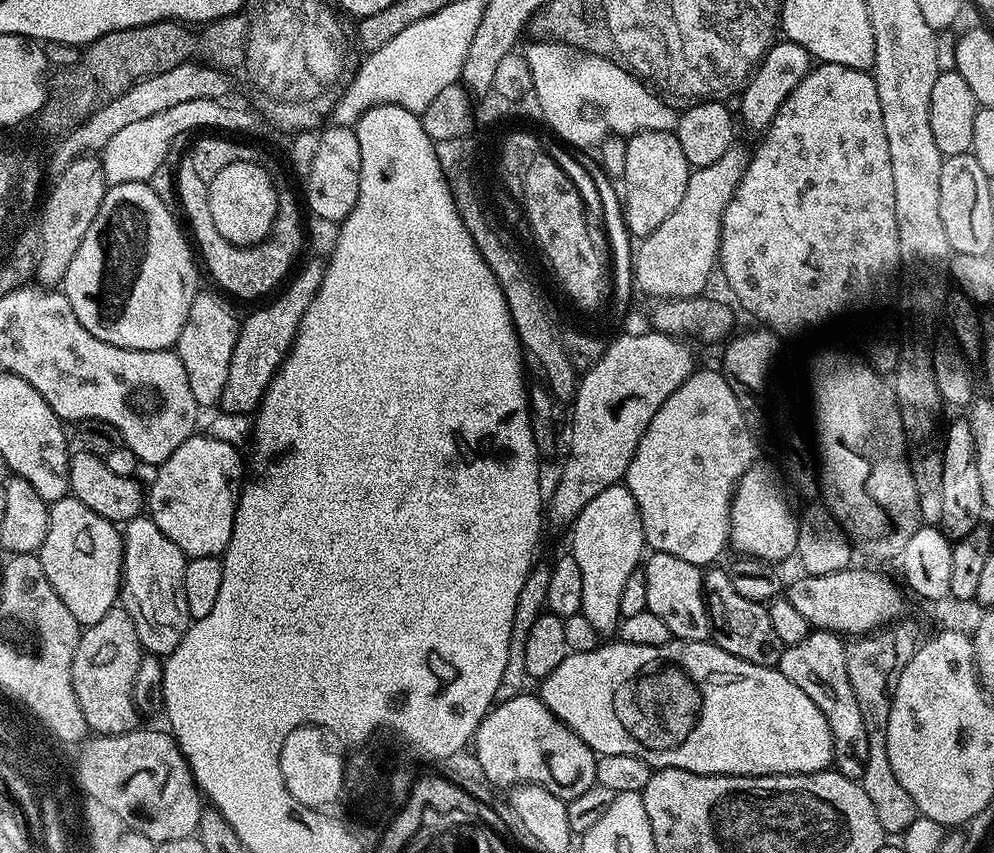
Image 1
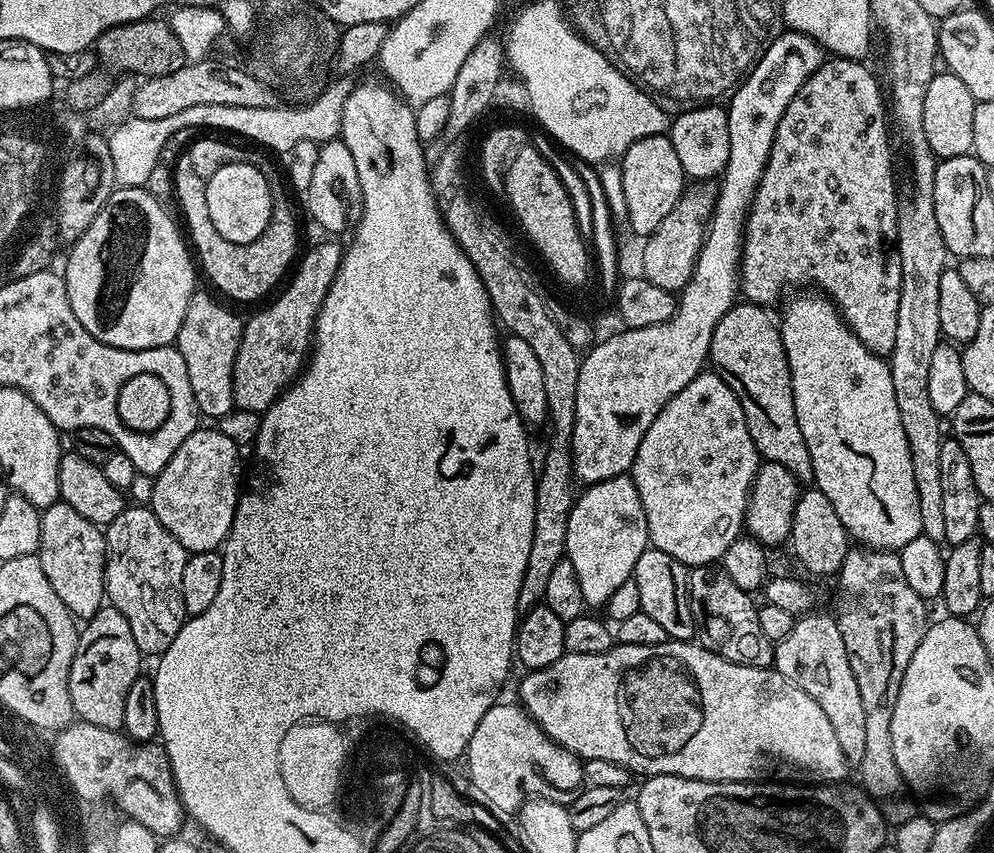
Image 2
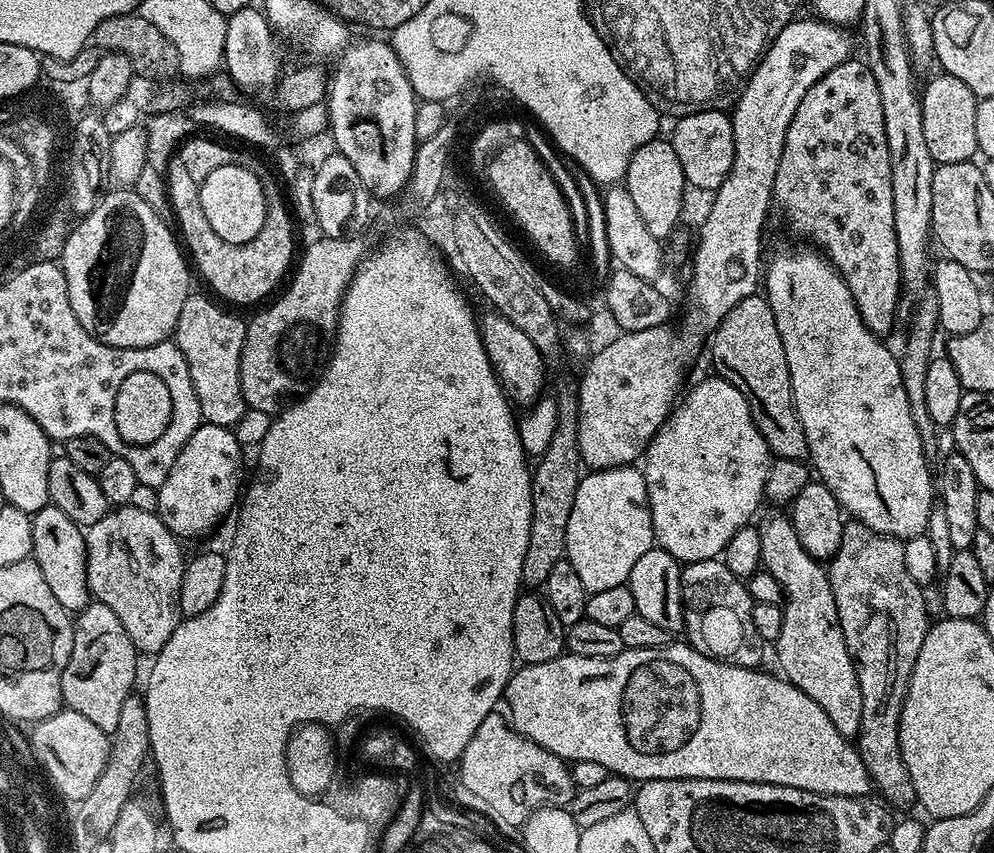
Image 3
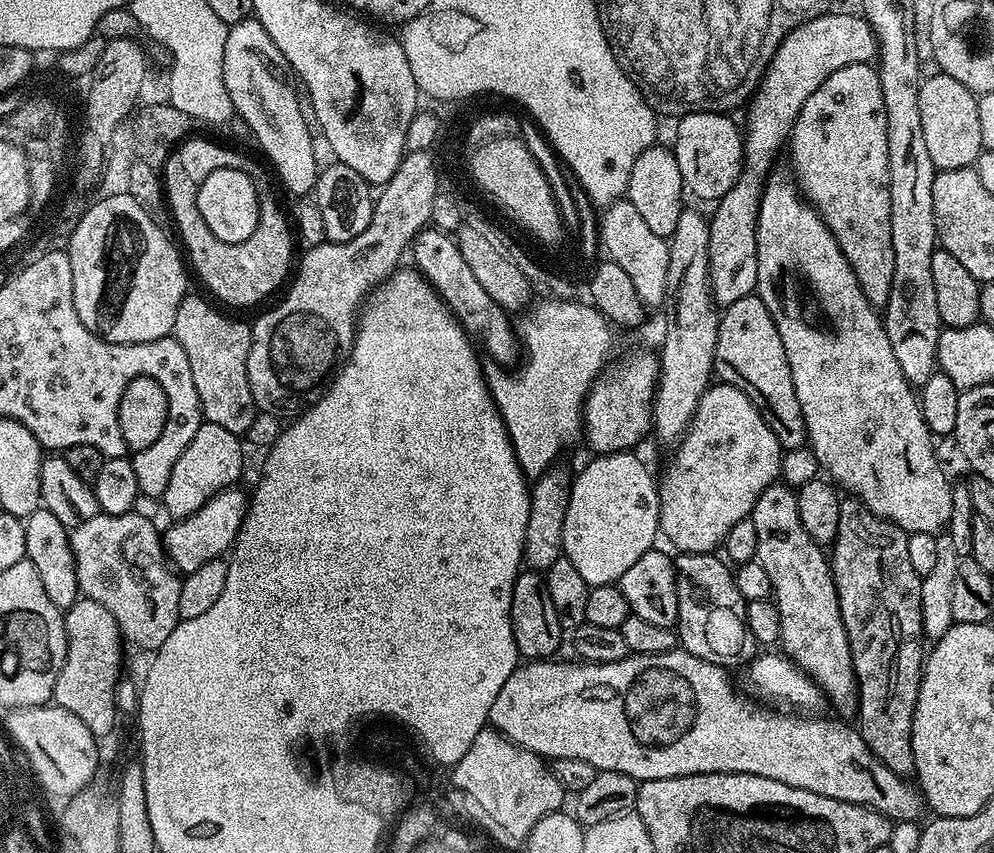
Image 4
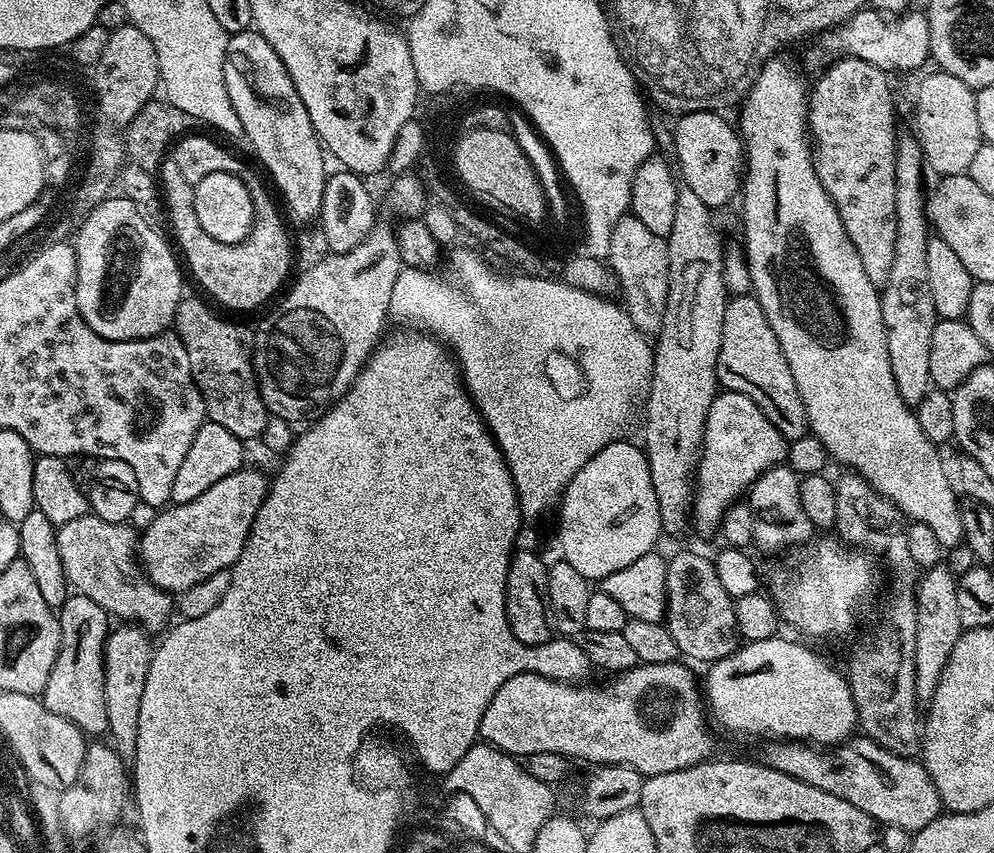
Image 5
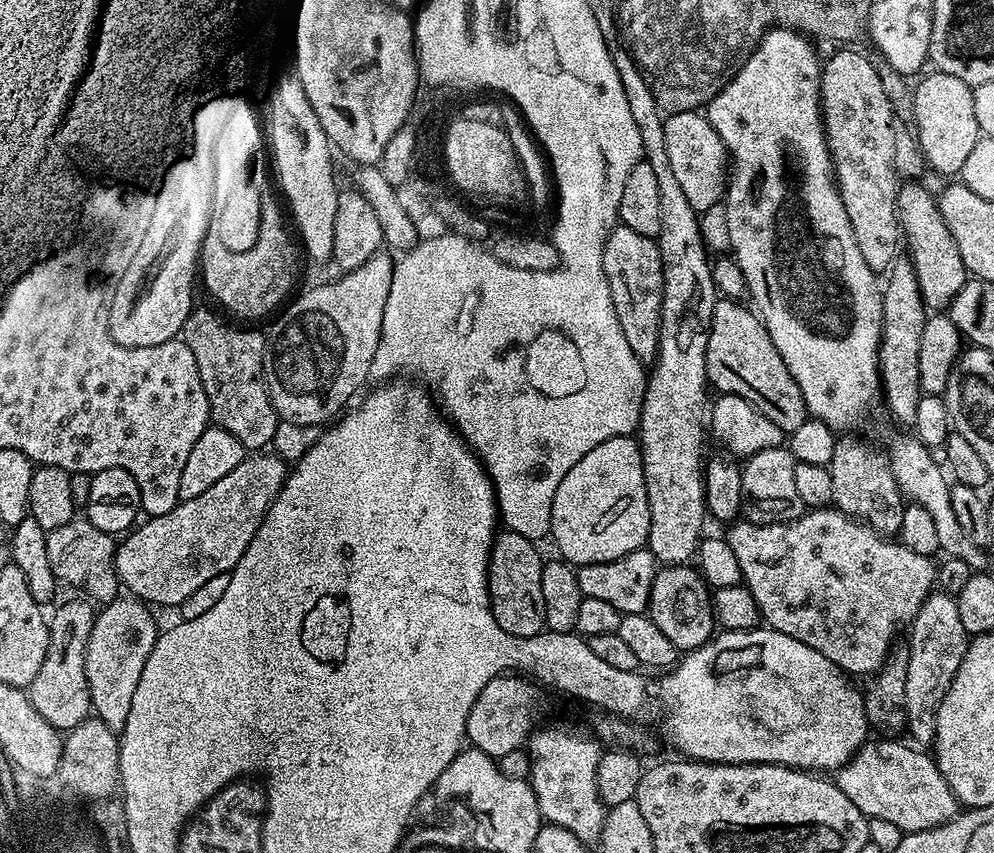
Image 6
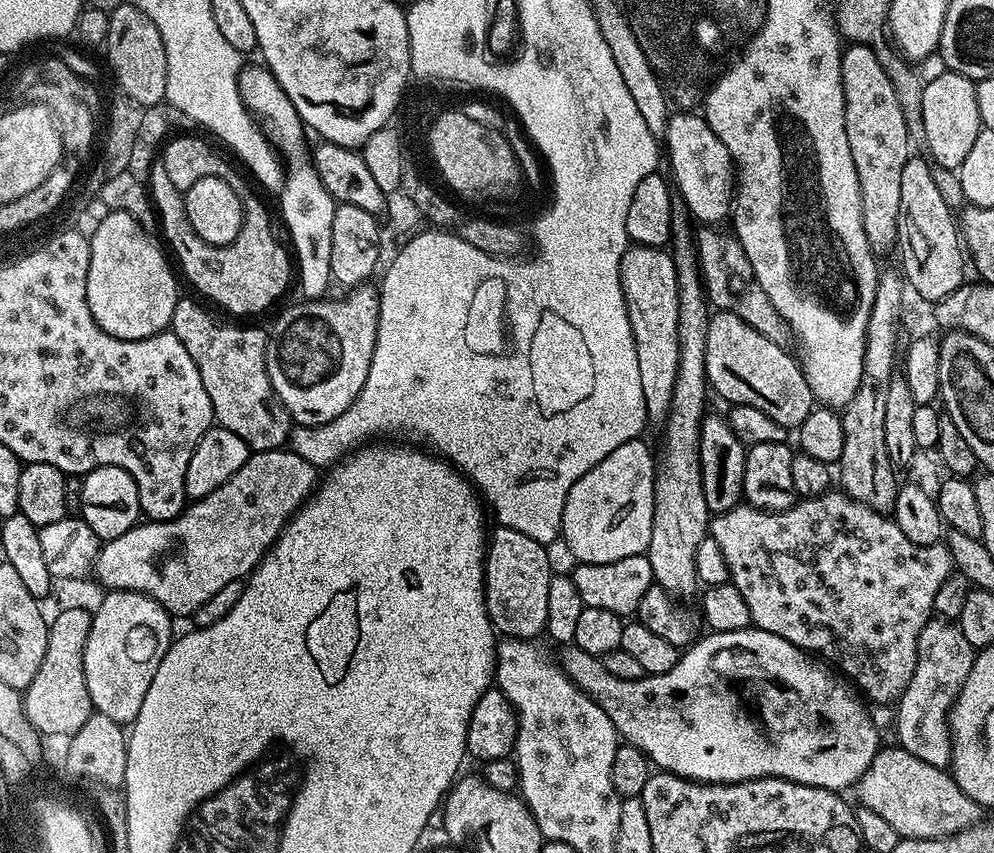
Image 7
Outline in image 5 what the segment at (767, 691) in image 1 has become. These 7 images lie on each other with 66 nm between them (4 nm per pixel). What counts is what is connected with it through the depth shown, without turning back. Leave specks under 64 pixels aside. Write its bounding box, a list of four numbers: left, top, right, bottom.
[479,662,942,834]

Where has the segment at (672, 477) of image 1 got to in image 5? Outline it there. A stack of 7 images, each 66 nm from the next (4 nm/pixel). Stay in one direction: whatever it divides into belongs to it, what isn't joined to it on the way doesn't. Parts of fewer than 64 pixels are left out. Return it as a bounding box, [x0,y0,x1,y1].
[691,391,790,533]

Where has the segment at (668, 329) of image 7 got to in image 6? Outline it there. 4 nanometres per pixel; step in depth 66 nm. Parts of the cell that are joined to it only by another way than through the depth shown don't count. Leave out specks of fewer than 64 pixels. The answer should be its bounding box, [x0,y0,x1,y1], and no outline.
[604,226,665,361]

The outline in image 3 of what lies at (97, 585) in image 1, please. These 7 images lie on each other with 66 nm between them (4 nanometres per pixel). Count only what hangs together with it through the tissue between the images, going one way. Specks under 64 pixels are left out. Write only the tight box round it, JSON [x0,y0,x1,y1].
[31,502,90,614]

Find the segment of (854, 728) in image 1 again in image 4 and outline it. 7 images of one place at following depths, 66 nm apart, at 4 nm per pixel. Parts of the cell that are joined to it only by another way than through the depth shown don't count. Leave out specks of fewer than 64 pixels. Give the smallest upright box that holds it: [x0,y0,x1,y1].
[751,482,860,718]

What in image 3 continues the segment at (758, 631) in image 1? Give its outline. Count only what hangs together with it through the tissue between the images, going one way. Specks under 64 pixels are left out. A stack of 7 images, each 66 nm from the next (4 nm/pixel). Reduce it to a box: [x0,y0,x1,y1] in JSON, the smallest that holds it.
[680,559,766,669]

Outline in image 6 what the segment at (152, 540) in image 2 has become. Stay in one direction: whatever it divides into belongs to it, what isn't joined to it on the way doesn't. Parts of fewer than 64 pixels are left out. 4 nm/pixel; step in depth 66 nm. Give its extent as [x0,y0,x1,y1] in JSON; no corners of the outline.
[46,518,117,602]

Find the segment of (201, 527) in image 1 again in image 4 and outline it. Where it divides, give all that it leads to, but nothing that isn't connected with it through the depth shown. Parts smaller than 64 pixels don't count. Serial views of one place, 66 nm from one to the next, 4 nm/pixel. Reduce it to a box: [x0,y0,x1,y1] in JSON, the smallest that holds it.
[162,422,244,518]

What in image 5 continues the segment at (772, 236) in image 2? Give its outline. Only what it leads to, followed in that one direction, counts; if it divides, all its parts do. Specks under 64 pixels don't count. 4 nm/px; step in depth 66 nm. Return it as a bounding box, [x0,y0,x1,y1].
[808,58,898,286]

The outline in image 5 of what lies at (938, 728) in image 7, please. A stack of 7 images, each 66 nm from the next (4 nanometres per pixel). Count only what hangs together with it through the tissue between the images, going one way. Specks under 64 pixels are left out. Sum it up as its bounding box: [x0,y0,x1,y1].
[914,562,962,702]

